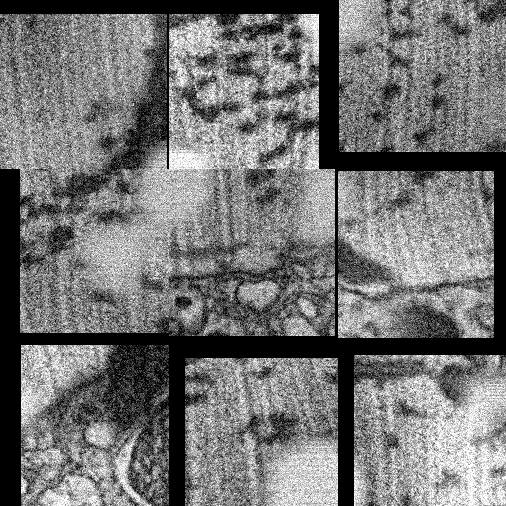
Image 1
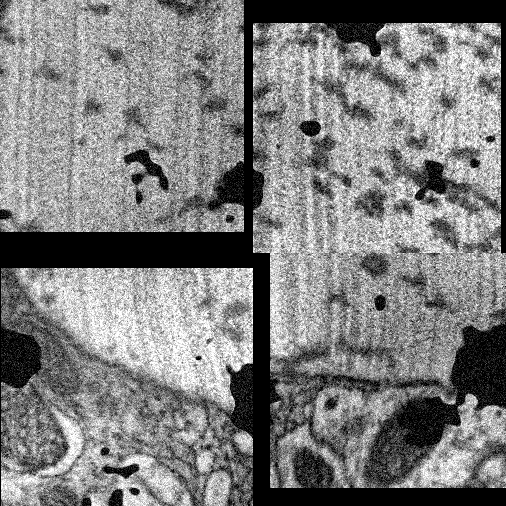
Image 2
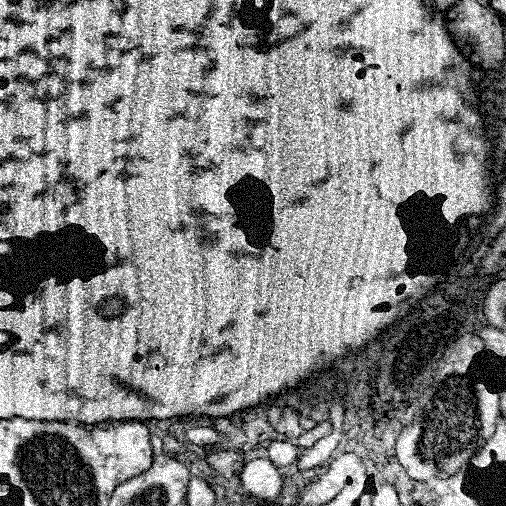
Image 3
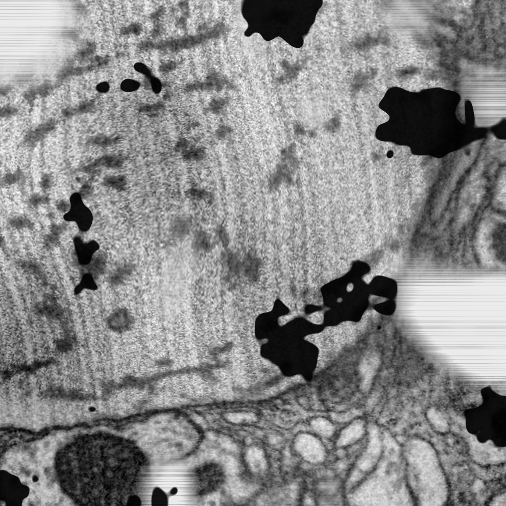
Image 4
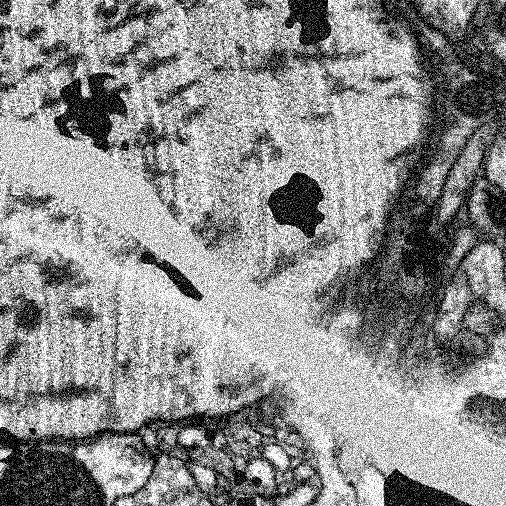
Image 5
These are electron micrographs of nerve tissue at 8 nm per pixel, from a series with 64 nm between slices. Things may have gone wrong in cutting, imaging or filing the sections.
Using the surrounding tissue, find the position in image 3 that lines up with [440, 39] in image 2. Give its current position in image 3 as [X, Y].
[18, 55]

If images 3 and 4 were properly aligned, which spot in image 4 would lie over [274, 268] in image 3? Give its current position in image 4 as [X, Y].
[278, 271]

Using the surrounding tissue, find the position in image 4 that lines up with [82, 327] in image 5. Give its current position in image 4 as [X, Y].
[115, 332]

